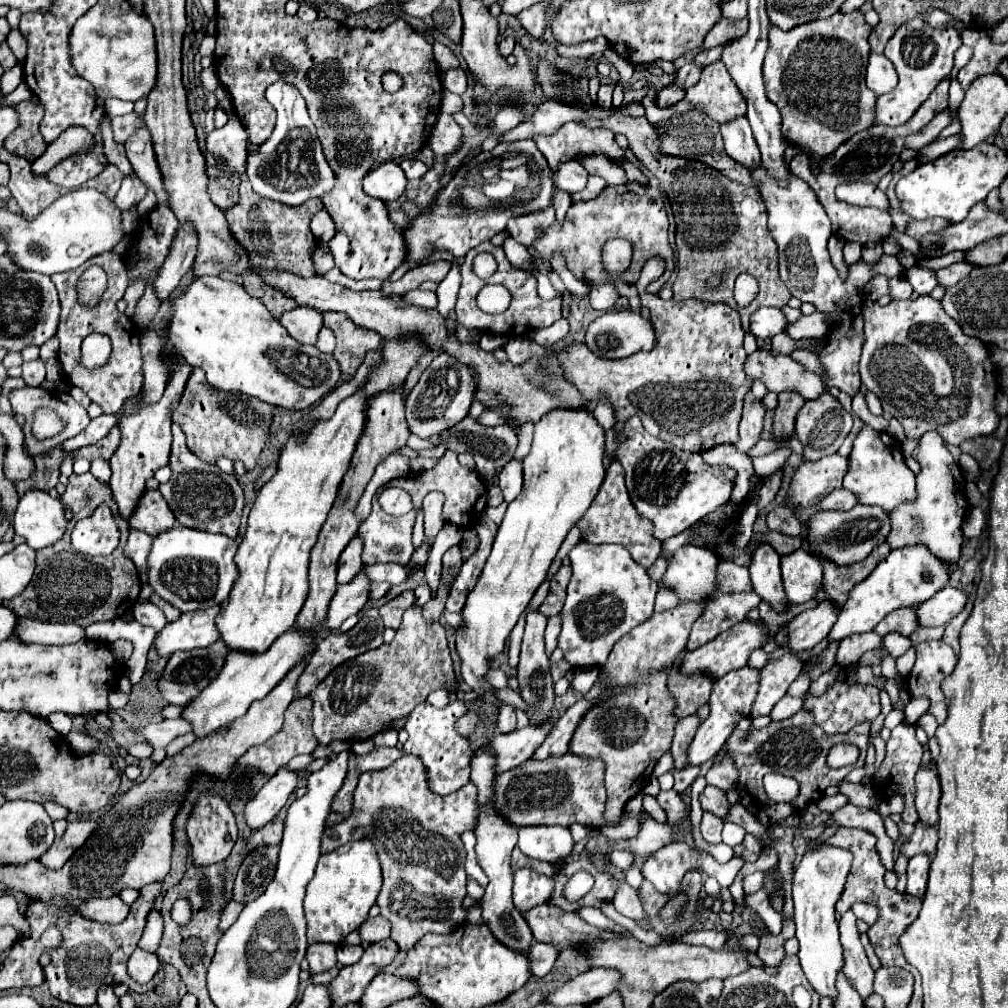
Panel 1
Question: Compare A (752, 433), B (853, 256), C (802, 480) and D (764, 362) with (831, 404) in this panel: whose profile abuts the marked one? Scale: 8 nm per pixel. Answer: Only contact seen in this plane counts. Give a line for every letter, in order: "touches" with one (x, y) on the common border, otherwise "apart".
A: apart
B: apart
C: touches (820, 458)
D: touches (815, 398)

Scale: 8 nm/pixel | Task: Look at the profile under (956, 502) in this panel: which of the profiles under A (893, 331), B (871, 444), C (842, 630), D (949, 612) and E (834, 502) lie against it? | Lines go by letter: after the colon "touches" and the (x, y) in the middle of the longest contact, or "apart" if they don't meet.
A: touches (935, 433)
B: touches (908, 502)
C: touches (927, 549)
D: apart
E: apart

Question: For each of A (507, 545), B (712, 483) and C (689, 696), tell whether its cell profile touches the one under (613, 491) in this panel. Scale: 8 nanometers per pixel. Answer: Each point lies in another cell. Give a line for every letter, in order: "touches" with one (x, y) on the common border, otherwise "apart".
A: touches (593, 498)
B: touches (634, 503)
C: apart

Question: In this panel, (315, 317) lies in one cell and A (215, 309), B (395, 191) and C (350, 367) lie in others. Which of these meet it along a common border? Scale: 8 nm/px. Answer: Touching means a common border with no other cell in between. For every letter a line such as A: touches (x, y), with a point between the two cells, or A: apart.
A: touches (292, 336)
B: apart
C: touches (322, 318)

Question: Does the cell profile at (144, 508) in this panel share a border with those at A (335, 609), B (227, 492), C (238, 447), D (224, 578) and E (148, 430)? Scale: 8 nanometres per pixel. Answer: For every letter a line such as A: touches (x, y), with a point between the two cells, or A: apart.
A: apart
B: touches (168, 505)
C: apart
D: touches (166, 530)
E: touches (135, 505)

